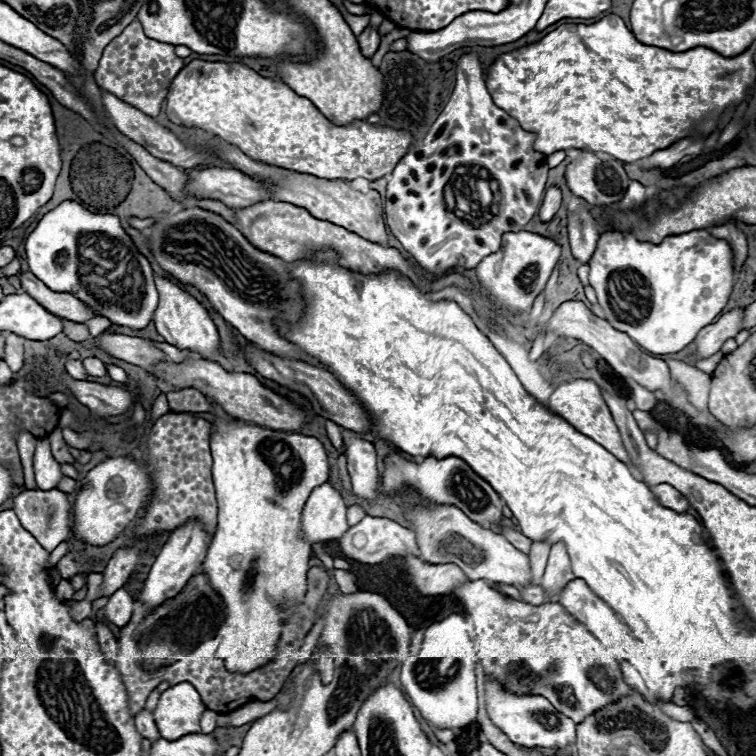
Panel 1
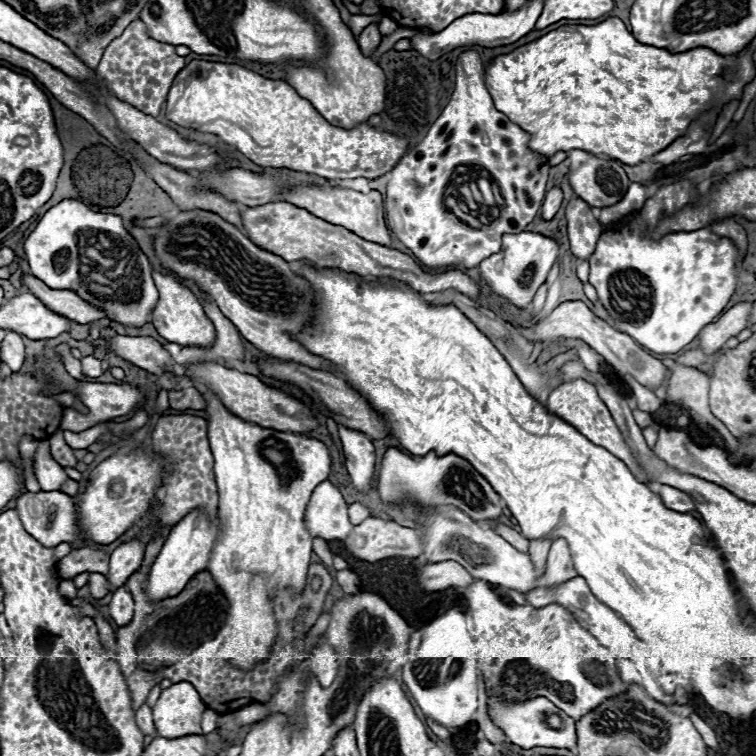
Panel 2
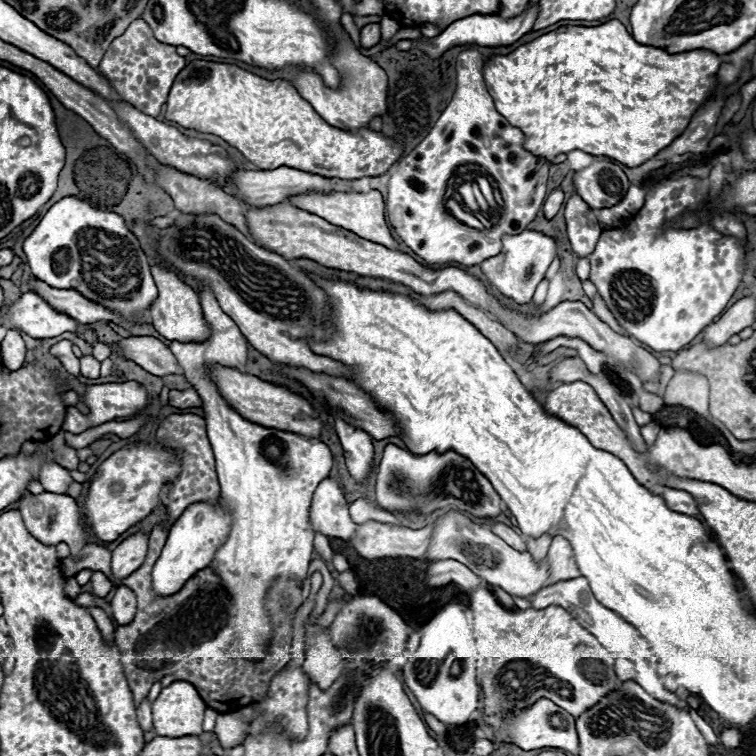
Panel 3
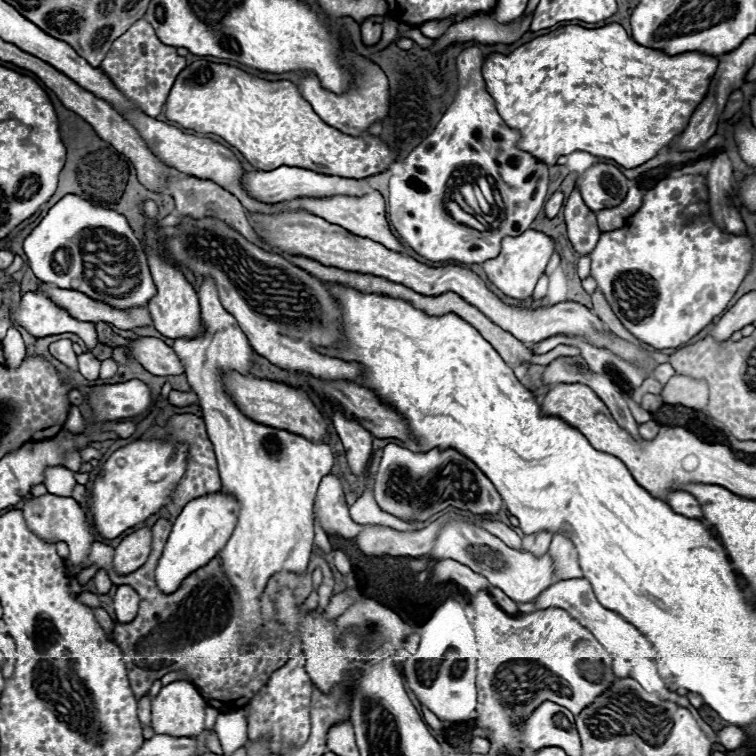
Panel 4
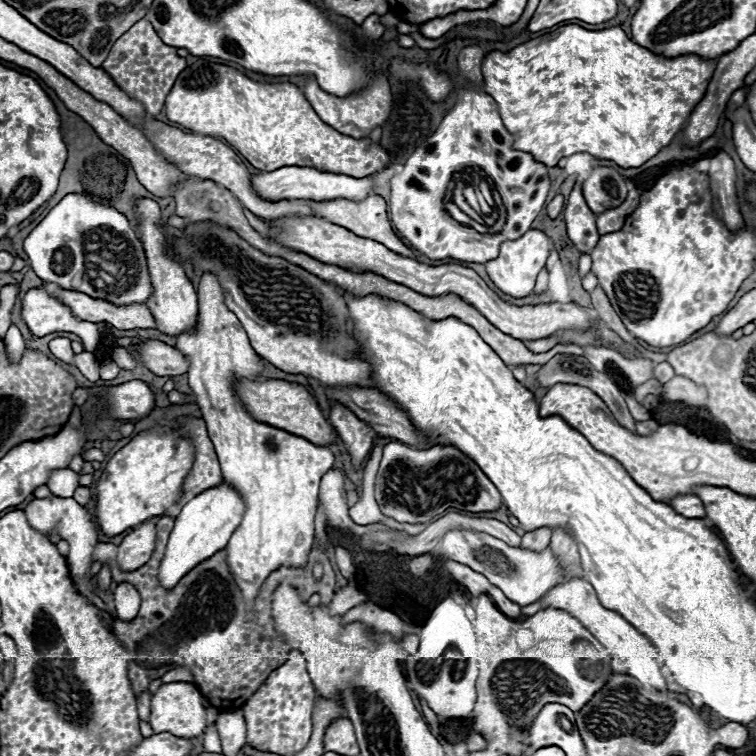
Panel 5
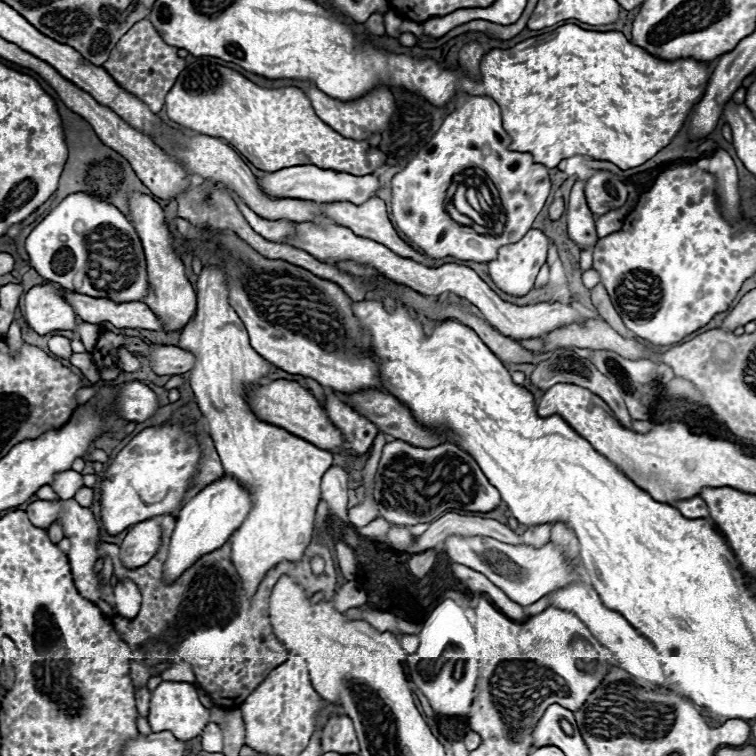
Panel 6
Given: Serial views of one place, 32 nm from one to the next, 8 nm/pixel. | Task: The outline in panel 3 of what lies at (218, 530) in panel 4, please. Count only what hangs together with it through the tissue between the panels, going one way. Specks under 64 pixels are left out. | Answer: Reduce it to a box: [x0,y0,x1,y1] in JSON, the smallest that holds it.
[152,502,230,596]

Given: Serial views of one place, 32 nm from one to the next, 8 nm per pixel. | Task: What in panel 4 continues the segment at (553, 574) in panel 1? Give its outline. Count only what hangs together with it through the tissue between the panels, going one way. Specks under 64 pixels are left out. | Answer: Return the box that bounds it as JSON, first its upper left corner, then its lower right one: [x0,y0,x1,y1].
[548,534,582,580]

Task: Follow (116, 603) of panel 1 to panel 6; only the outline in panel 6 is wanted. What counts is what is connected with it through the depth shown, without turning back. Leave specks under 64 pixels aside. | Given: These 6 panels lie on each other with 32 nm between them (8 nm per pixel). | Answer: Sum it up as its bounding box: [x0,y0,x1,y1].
[114,580,140,618]

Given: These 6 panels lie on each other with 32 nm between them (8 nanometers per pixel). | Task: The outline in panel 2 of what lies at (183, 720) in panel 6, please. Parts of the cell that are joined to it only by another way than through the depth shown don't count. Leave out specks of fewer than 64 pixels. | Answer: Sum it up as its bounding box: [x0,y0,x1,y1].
[154,682,206,738]

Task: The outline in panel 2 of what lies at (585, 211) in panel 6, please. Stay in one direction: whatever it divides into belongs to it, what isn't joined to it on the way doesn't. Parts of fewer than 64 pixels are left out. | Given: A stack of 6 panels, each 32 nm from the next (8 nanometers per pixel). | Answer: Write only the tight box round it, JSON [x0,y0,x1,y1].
[566,198,604,260]

